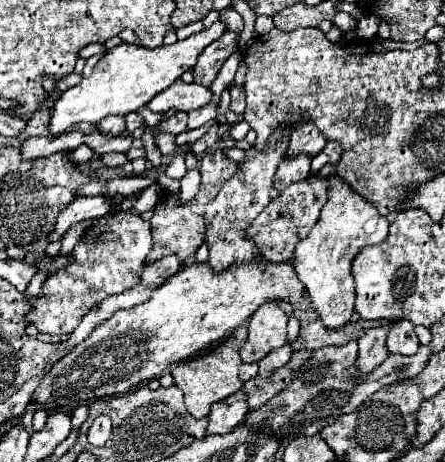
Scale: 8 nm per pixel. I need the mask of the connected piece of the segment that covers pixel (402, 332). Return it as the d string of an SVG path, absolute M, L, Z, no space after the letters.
M399 320L387 336L387 348L391 354L403 354L403 356L411 356L417 352L419 348L419 340L413 332L413 324L407 320Z

